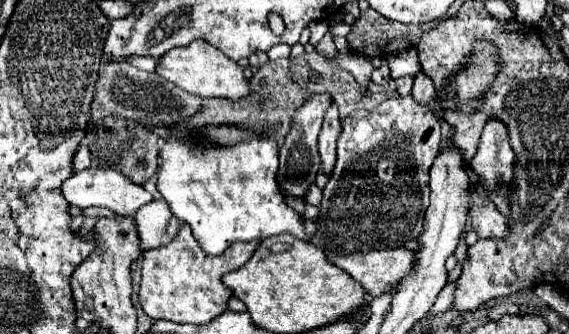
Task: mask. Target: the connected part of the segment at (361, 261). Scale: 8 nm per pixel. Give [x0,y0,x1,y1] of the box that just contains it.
[325,248,415,298]

